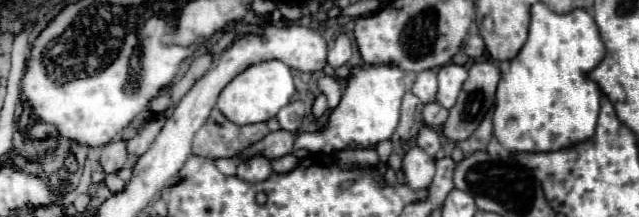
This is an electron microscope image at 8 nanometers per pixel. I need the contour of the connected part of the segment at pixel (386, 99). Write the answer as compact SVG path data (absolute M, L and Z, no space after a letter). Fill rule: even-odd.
M393 65L353 69L347 81L347 91L329 115L327 129L317 133L299 133L295 139L295 151L307 149L313 153L333 153L339 149L375 149L377 143L391 141L401 117L401 99L407 93L405 71Z

